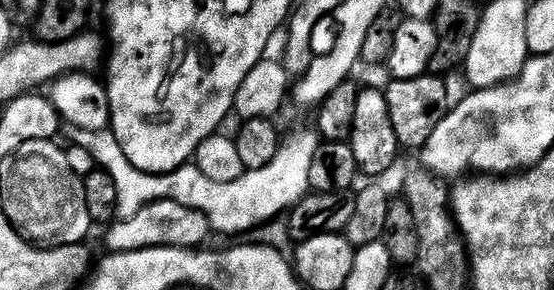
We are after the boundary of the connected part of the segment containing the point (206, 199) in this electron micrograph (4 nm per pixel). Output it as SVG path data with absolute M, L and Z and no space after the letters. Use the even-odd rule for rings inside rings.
M110 129L100 131L88 131L86 134L82 130L72 130L70 142L77 146L84 147L95 159L96 164L102 170L109 173L109 177L113 177L113 185L117 185L117 209L116 216L126 217L135 215L137 209L141 209L146 203L155 203L159 199L167 199L171 203L180 203L186 207L192 207L201 212L206 217L210 230L215 231L247 231L258 228L269 219L275 218L276 215L286 212L294 207L298 199L302 199L308 194L307 174L309 173L309 163L307 155L303 155L303 143L299 143L299 155L295 155L295 159L291 159L291 155L287 155L287 159L276 159L269 161L269 165L265 165L261 169L253 169L252 171L244 171L241 177L237 177L233 181L213 181L209 177L205 177L201 169L195 166L194 162L188 161L183 166L166 171L160 175L154 175L148 171L137 169L127 158L121 149L121 145L115 140L115 135Z

